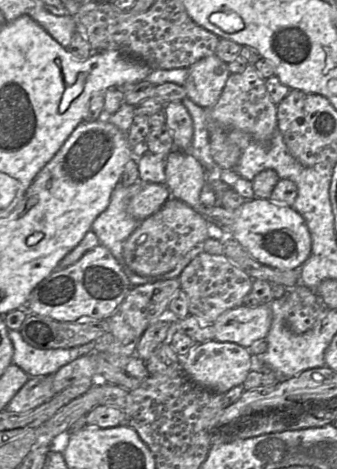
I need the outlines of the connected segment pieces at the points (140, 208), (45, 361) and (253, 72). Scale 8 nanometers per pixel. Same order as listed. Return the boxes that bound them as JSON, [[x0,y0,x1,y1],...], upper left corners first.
[[127,183,171,222],[8,330,71,377],[207,64,278,142]]

